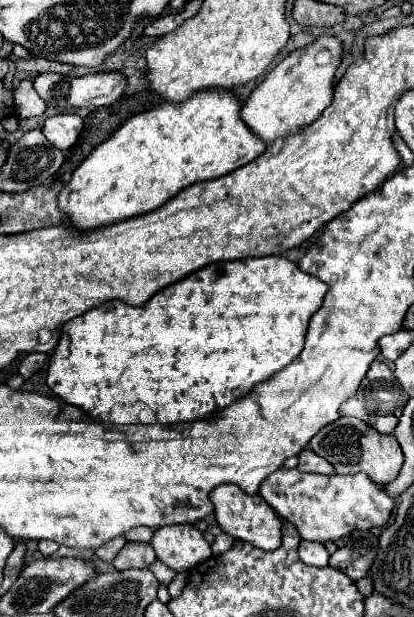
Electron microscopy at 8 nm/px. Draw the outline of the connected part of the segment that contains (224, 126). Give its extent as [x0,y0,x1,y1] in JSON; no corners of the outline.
[58,91,266,231]

